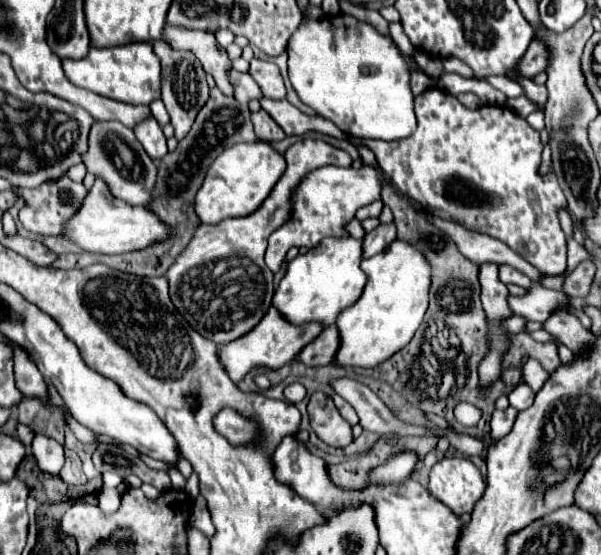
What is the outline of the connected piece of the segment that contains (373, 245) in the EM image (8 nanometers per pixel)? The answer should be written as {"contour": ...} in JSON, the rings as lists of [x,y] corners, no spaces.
{"contour":[[[379,225],[373,231],[369,231],[363,237],[363,259],[369,259],[377,253],[381,253],[385,247],[389,247],[395,241],[395,225]]]}

